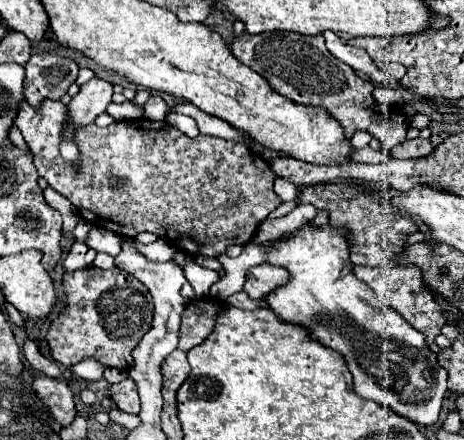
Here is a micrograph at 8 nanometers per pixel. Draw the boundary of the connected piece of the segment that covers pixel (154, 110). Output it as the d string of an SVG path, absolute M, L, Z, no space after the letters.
M151 94L149 100L145 102L145 116L153 120L163 120L167 114L169 114L169 108L165 100L159 94Z

